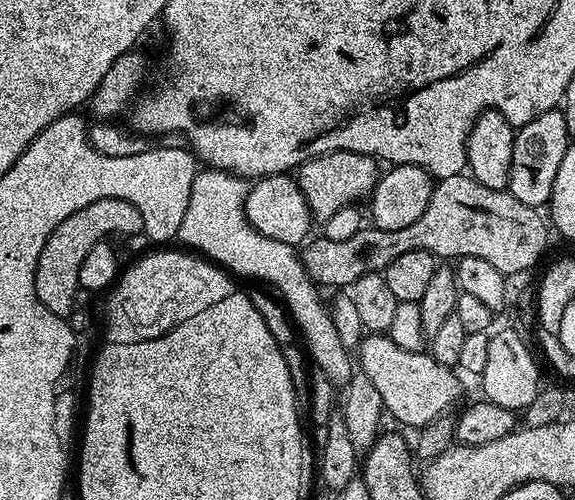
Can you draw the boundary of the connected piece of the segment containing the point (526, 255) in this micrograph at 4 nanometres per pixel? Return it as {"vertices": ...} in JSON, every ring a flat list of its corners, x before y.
{"vertices":[[470,174,445,177,432,186,429,205,425,205,425,213,421,213,413,225,405,225,405,229,381,229,367,225,346,241,312,238,301,247,303,268,317,285,323,286,324,283,327,287,347,289,370,271,386,271,390,263,401,257,401,253,427,251,443,261,481,257,481,261,489,261,493,269,506,277,531,271,534,263,542,257,547,247,549,227,544,216,542,219,539,215,542,214,536,208,521,205,510,191,488,189]]}

